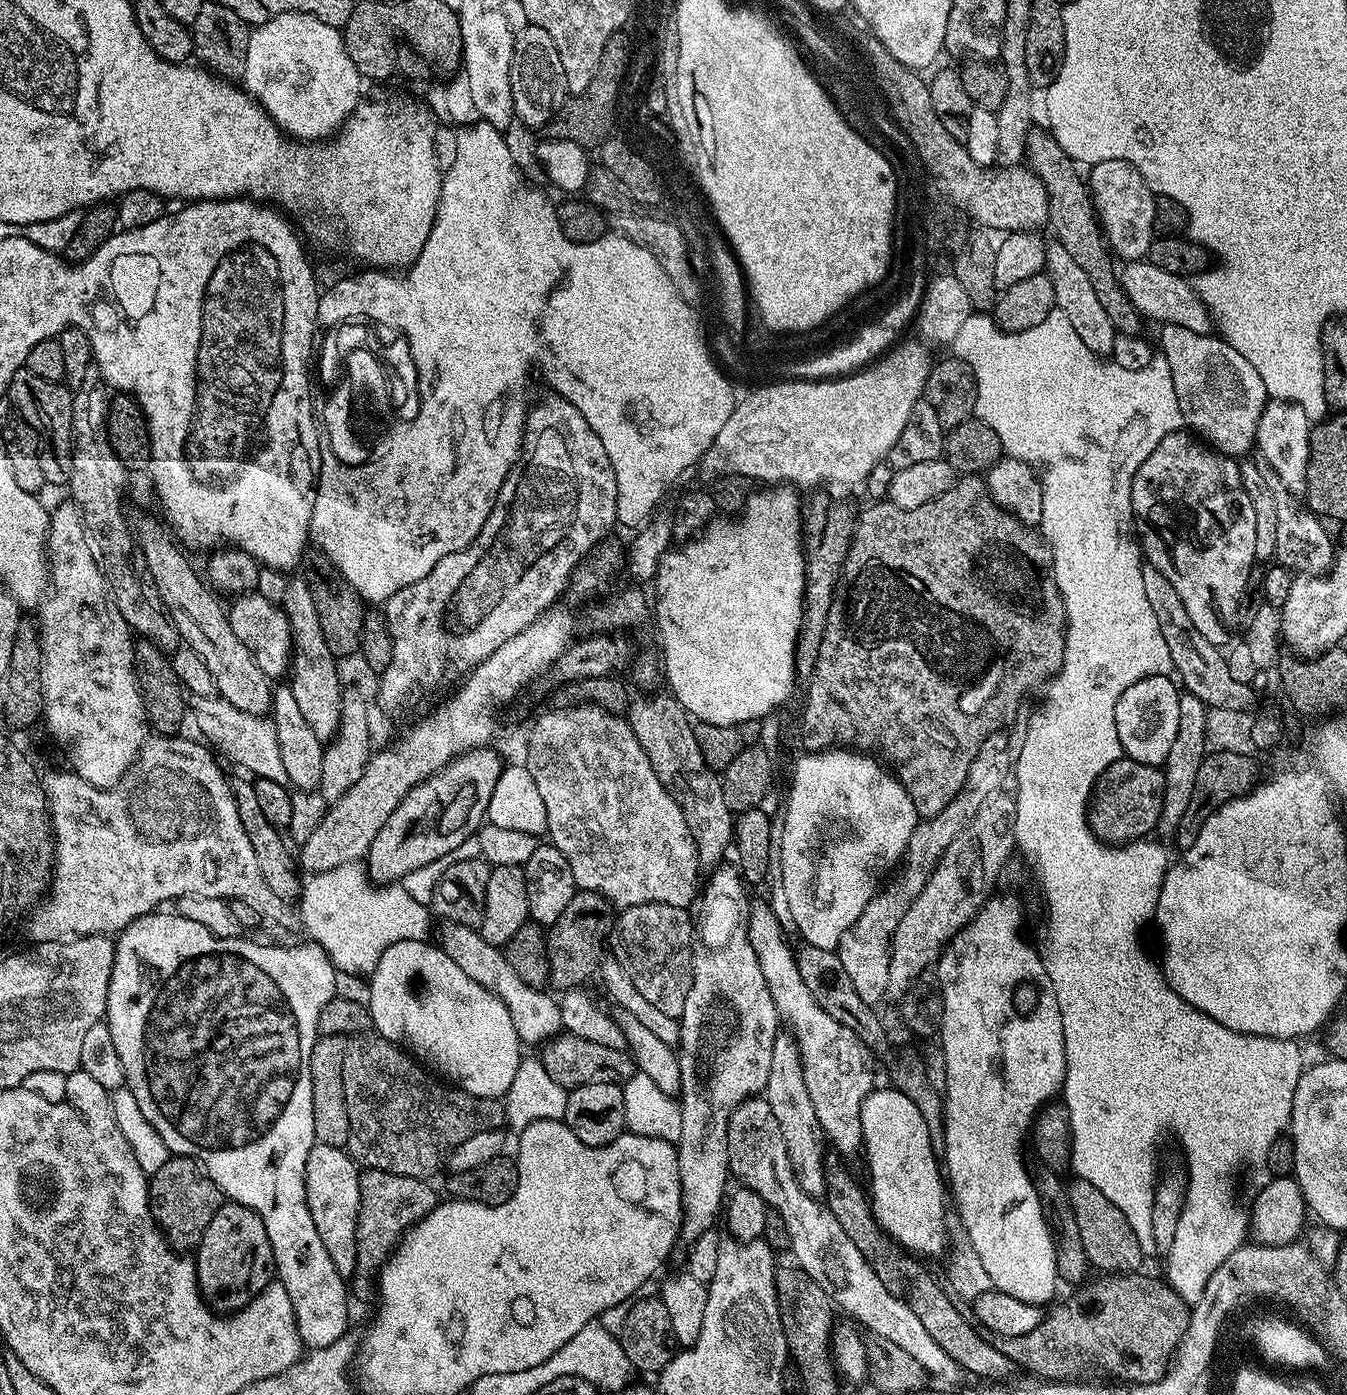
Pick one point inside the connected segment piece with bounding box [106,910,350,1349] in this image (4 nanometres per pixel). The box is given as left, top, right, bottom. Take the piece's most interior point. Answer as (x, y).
(215, 1034)

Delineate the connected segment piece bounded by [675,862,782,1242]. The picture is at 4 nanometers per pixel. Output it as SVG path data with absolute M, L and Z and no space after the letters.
M721 863L711 869L708 881L703 881L702 891L698 896L698 908L700 904L700 917L697 915L694 920L694 936L698 941L698 951L692 961L692 985L686 994L686 1006L684 1012L678 1017L680 1021L680 1042L678 1045L678 1055L680 1058L680 1090L678 1093L678 1103L682 1114L682 1134L680 1139L675 1141L676 1145L676 1173L680 1179L680 1200L684 1203L684 1223L680 1226L679 1239L685 1242L697 1240L702 1233L709 1231L712 1224L722 1212L722 1205L726 1200L726 1193L729 1191L728 1180L728 1119L730 1114L743 1104L746 1100L759 1097L766 1086L766 1078L770 1078L770 1058L774 1051L774 1038L776 1033L781 1031L782 1021L778 1010L774 1006L774 998L770 998L770 986L766 986L766 978L762 975L762 966L758 966L758 956L754 954L754 946L750 946L748 937L748 909L750 899L746 891L743 877L740 875L739 867L735 863Z

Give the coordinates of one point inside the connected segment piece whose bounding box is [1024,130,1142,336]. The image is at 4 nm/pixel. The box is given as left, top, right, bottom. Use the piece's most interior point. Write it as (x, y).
(1072, 216)

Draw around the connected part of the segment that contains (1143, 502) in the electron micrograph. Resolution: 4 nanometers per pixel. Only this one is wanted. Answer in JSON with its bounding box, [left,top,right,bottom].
[1132,431,1257,645]

